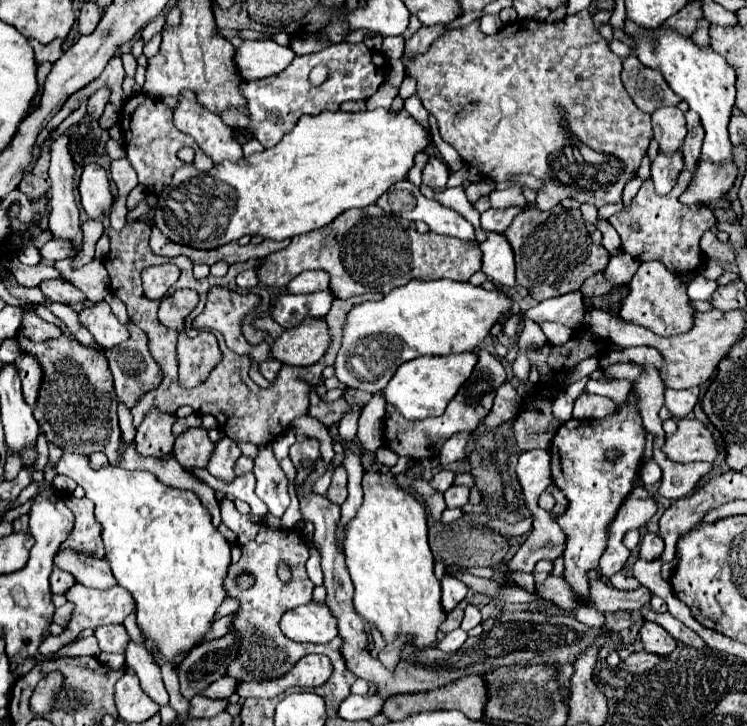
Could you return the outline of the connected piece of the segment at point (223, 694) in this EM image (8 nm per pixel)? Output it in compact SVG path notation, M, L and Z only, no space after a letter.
M222 676L220 680L216 680L216 684L210 684L202 694L208 698L230 698L236 688L238 688L240 680L232 678L232 676Z

